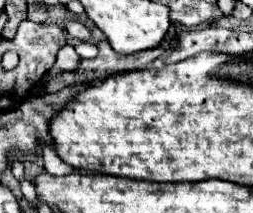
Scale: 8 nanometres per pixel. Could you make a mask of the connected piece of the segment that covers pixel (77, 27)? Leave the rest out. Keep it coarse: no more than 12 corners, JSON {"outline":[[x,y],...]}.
{"outline":[[69,21],[64,28],[70,36],[88,41],[91,31],[79,21]]}

